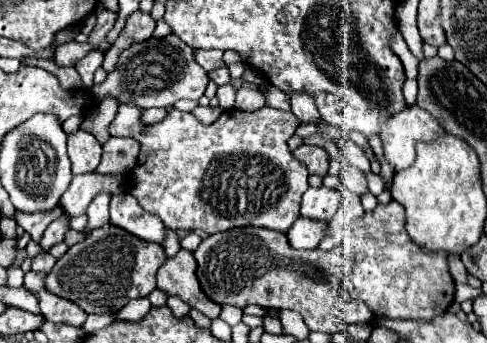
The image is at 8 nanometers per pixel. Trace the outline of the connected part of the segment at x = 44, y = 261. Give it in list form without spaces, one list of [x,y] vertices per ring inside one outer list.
[[[48,253],[46,255],[38,255],[38,257],[32,259],[32,269],[48,273],[54,267],[54,263],[56,263],[56,259],[52,255],[48,255]]]

